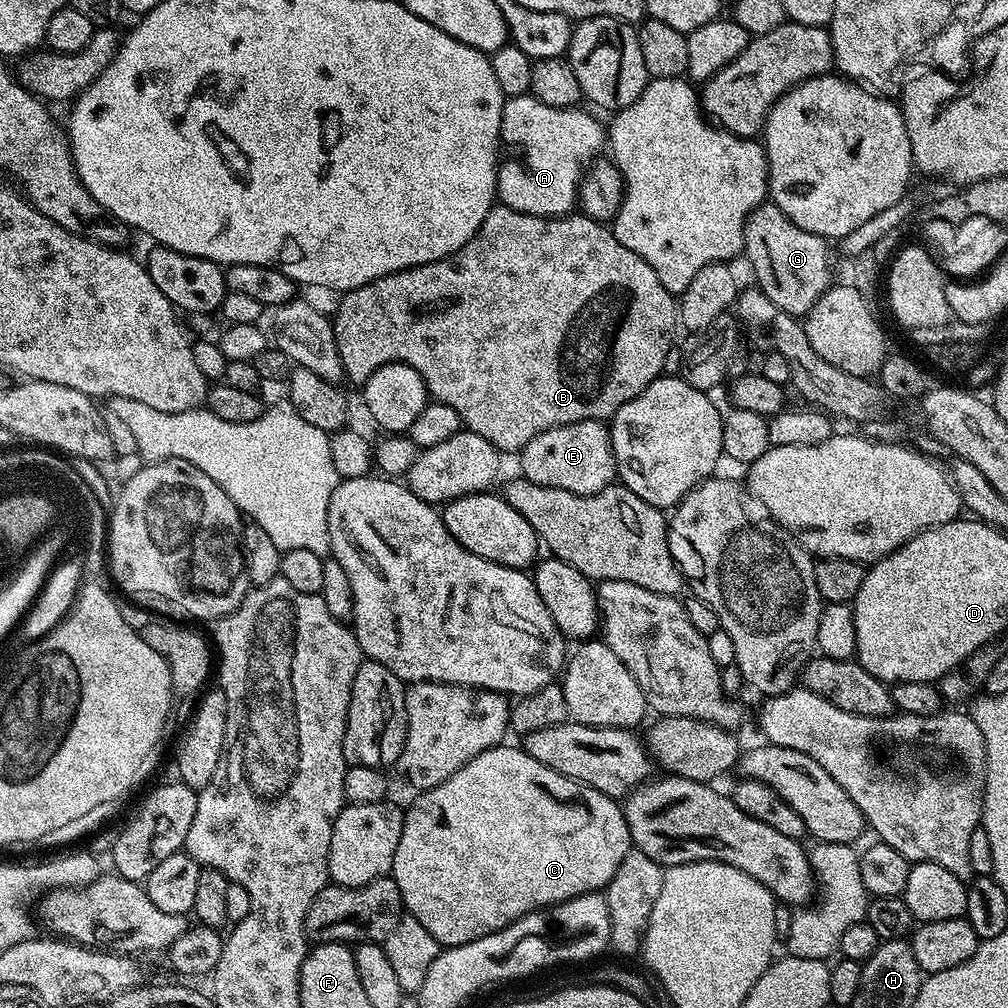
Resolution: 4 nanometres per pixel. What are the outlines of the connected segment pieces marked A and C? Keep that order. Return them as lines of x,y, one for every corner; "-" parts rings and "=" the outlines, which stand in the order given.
531,94
527,96
510,96
504,101
504,109
502,110
502,126
500,127
500,146
502,155
498,161
496,169
496,194
499,203
506,205
508,208
518,210
522,214
534,214
535,216
566,216
569,215
577,207
578,189
581,179
585,175
586,169
599,157
600,151
606,148
606,128
602,123
599,124
594,117
588,112
583,112
583,107
574,108
555,108
554,106
546,106
546,102
538,102
538,98
534,98
=
497,746
478,754
478,758
466,762
462,770
450,774
446,782
423,789
417,795
420,797
404,812
402,838
398,838
398,850
394,850
390,875
402,894
406,912
416,918
444,948
457,948
466,942
474,942
486,934
502,930
507,924
512,924
523,916
529,916
532,912
553,904
560,904
564,900
585,896
587,892
600,892
608,887
610,878
614,878
614,870
622,866
622,858
626,858
632,844
623,807
613,797
566,778
550,770
550,766
542,766
542,762
534,762
534,758
530,758
530,754
526,754
523,747
504,747

